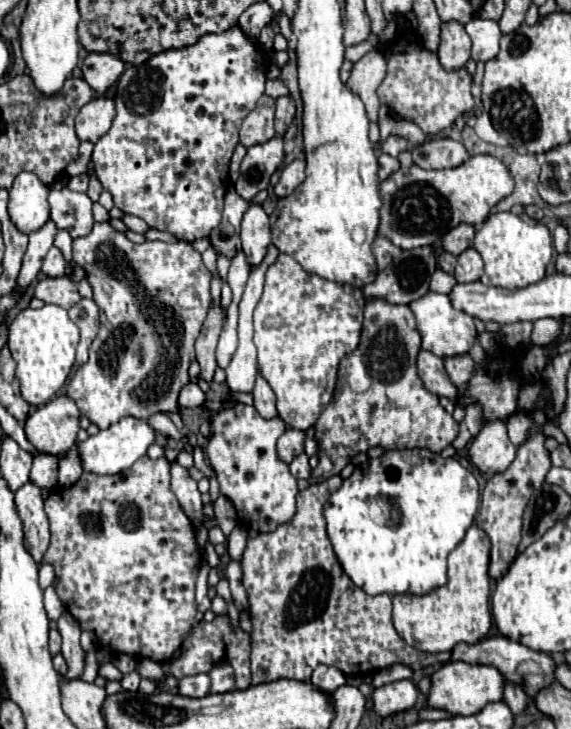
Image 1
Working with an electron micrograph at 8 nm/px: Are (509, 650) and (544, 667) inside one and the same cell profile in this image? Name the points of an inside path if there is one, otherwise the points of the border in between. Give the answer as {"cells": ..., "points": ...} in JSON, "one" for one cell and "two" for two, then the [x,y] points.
{"cells":"one","points":[[544,661]]}

